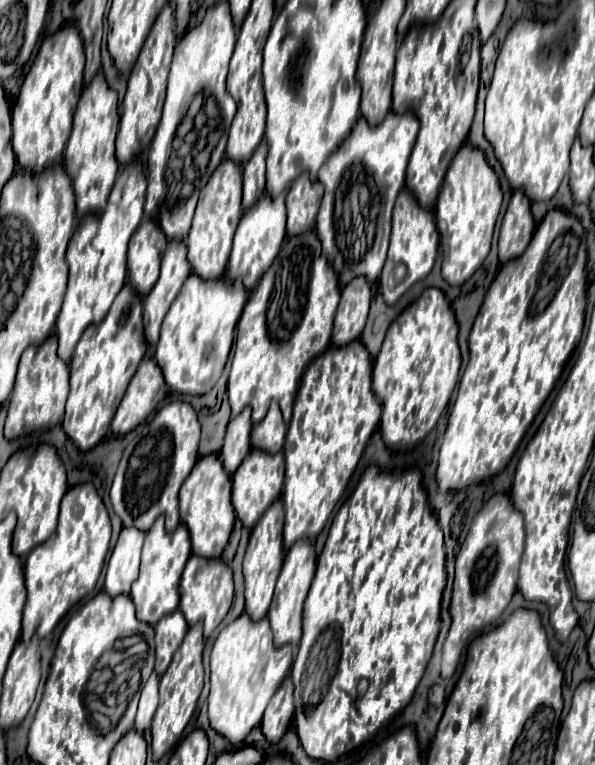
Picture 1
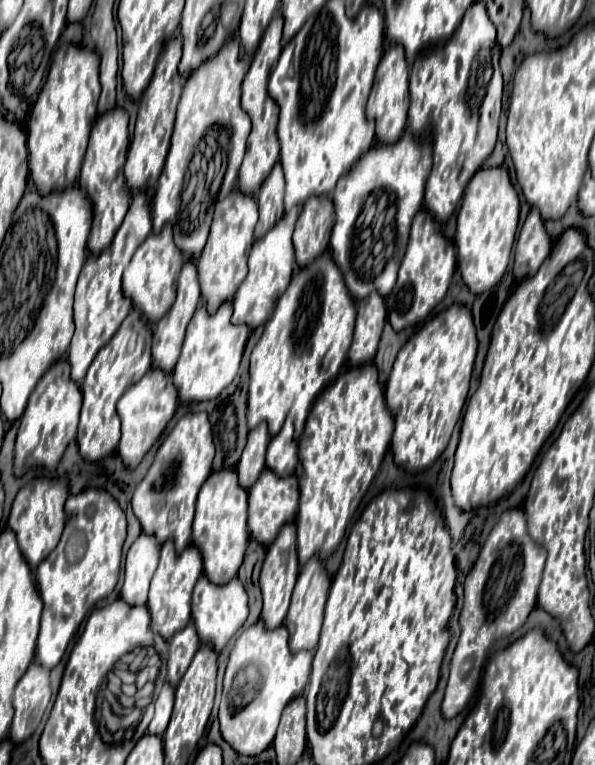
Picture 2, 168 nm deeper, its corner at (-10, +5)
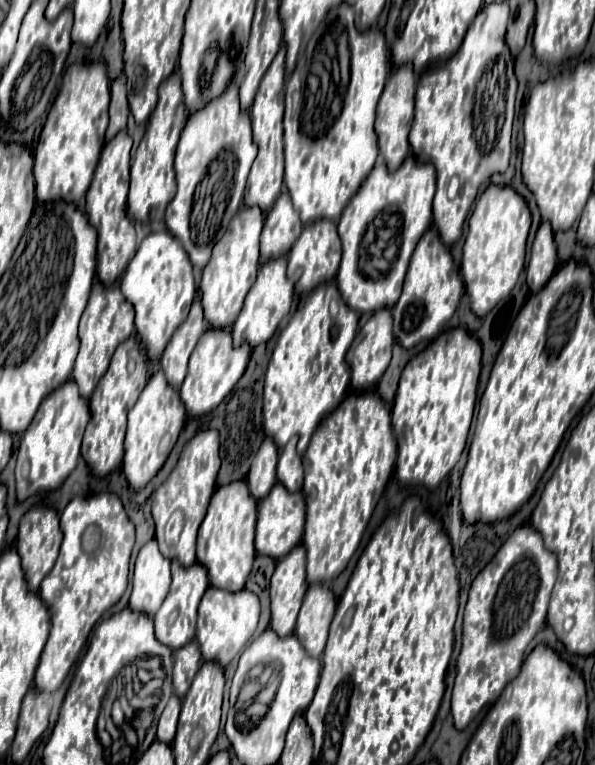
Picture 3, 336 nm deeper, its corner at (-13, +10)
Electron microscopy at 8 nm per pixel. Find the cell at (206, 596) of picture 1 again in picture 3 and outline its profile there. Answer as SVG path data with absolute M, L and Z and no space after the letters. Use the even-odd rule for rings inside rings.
M209 586L201 598L197 612L197 642L203 654L203 660L217 660L221 666L227 666L233 656L237 656L247 640L253 636L259 622L259 598L251 590L243 588L239 592L219 590Z

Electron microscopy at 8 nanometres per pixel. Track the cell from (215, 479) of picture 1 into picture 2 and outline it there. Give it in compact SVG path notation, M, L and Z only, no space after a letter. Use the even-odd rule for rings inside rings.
M230 469L212 473L202 485L196 501L192 545L202 555L204 575L216 585L224 585L238 575L250 539L246 527L246 515L248 515L248 493L238 485L238 475Z

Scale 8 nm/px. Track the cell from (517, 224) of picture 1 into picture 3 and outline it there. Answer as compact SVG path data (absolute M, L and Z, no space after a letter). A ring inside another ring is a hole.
M541 222L533 246L531 246L531 258L527 264L527 286L531 292L541 290L551 278L551 274L557 268L557 248L553 242L553 230L547 222Z

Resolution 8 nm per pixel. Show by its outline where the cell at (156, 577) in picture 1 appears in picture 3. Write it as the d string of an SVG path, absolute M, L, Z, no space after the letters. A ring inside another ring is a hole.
M177 560L171 562L171 576L173 576L173 582L171 582L169 594L165 596L161 608L155 614L155 636L159 642L171 646L171 650L177 650L195 638L197 606L203 592L209 588L209 578L203 564L195 562L191 566L181 566Z

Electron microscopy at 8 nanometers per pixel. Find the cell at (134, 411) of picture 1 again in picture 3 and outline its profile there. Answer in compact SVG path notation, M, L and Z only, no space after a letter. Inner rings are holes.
M155 372L145 384L135 406L127 414L127 434L125 434L125 456L123 456L123 474L133 490L143 488L163 466L171 448L177 442L177 436L185 424L187 412L179 398L179 392L167 382L163 372Z

